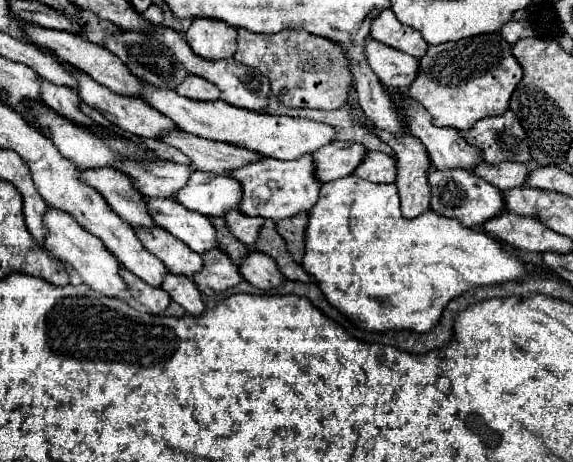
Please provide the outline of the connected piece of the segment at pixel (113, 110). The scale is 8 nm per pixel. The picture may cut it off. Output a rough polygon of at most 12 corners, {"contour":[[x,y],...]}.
{"contour":[[87,74],[79,98],[111,124],[141,138],[179,130],[141,98],[115,96]]}

